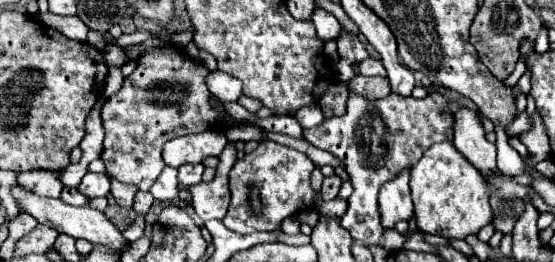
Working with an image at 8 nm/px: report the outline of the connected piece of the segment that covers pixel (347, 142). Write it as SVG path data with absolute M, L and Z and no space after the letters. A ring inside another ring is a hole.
M432 92L422 100L390 94L384 100L376 100L376 104L368 104L368 100L350 94L344 116L326 118L322 126L304 130L304 138L316 148L336 154L346 164L354 192L348 198L348 210L340 218L340 224L348 228L356 242L372 246L380 244L382 238L376 200L380 186L392 180L402 168L414 166L432 144L452 140L452 112L440 92Z

